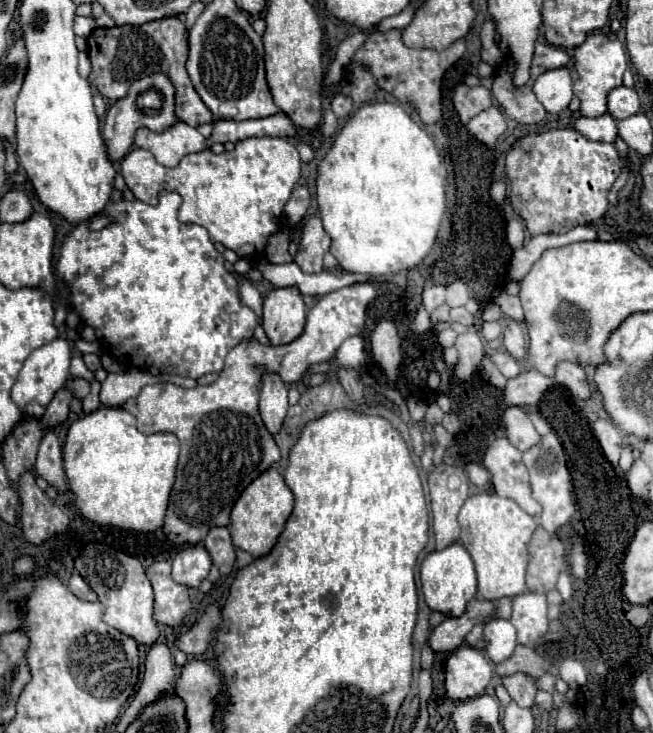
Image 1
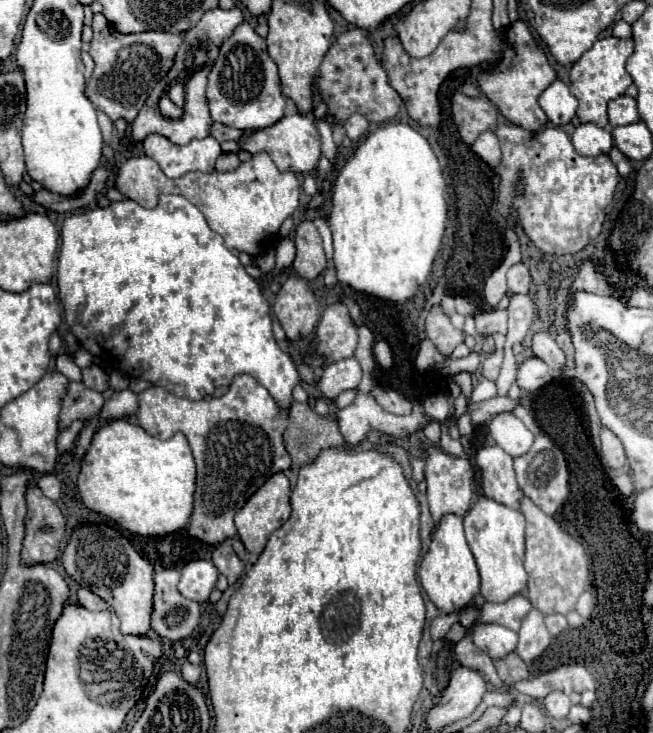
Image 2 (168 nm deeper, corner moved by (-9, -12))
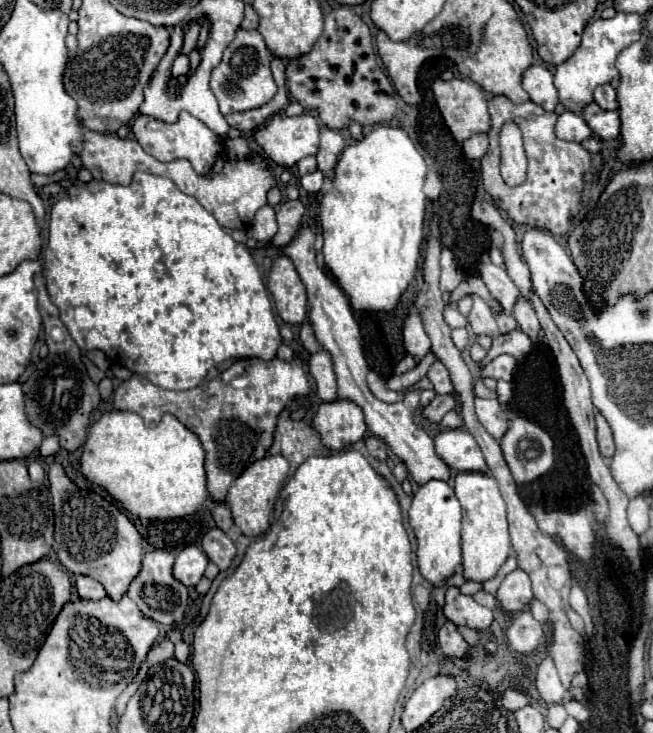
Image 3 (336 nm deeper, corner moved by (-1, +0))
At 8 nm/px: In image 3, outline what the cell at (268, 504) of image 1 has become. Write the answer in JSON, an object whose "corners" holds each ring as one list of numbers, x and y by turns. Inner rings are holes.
{"corners":[[266,456,256,462,252,462,230,486,226,502,232,510,234,524,242,530,246,536,258,536,268,530,270,526,270,514,274,510,274,502,280,494,280,488,284,486,284,480,288,476,288,460,284,456]]}

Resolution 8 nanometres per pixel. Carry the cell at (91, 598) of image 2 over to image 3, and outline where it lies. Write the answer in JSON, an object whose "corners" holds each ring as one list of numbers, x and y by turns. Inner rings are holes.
{"corners":[[76,576,76,590,80,598,86,598,86,600,102,600,106,596,106,590,102,588,102,584,90,576]]}

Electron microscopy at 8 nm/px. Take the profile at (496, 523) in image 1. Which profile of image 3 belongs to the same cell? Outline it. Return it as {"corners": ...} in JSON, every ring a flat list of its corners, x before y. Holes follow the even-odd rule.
{"corners":[[460,472,454,478,454,492,462,504,462,568,464,578,474,582,486,582,496,576,506,562,512,546,506,522,506,504,498,490,496,480,482,472]]}

